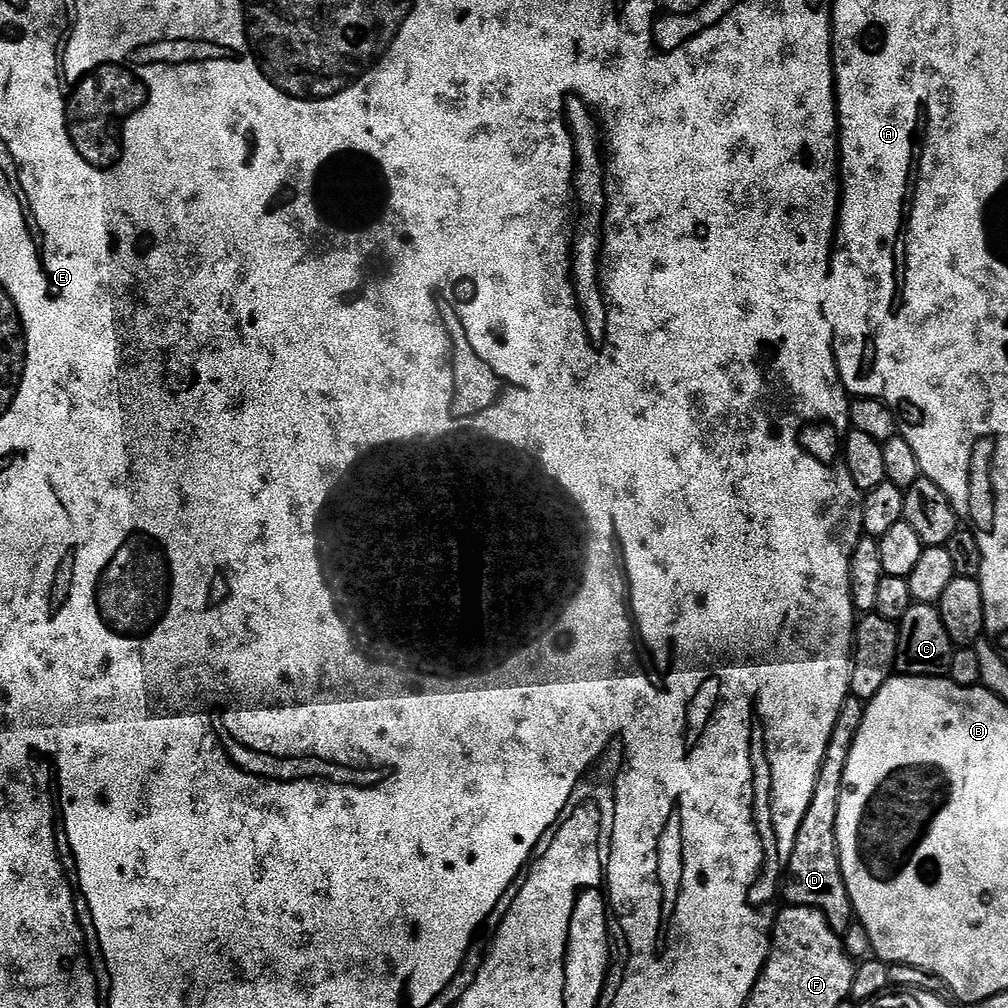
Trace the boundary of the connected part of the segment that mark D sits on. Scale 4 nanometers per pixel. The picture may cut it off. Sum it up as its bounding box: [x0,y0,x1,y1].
[782,694,865,934]

